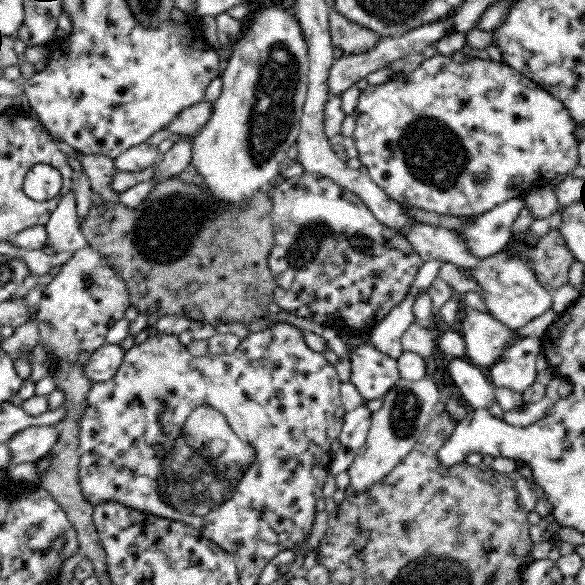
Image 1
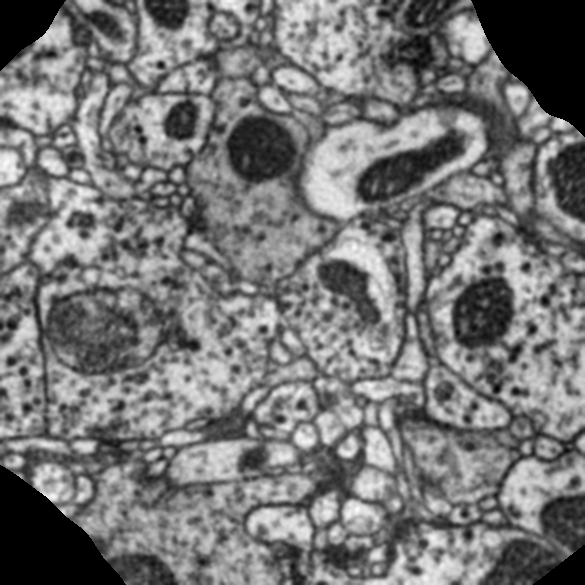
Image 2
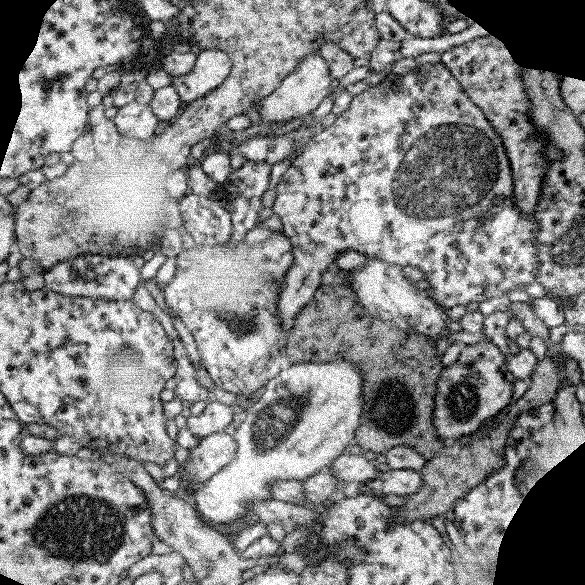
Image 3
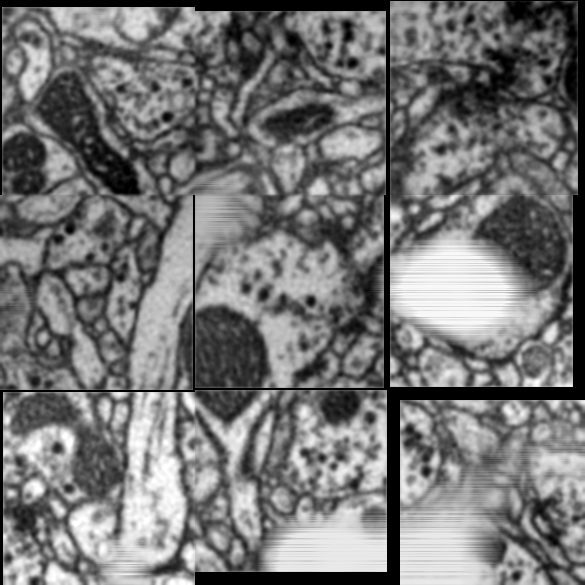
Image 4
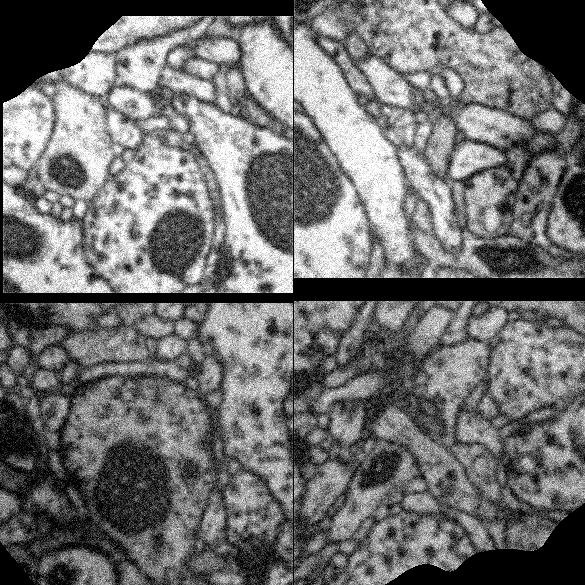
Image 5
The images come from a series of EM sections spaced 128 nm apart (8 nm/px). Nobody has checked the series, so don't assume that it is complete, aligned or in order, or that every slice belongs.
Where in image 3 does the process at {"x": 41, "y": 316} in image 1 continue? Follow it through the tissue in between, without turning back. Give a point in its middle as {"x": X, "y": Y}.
{"x": 479, "y": 386}

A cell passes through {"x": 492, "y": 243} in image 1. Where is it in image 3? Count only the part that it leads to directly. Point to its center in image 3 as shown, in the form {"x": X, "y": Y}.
{"x": 117, "y": 277}

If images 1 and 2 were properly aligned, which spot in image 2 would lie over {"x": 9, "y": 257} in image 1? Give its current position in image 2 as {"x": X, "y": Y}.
{"x": 147, "y": 47}

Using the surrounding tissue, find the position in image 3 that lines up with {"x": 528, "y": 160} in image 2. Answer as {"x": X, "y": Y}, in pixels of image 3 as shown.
{"x": 145, "y": 519}

